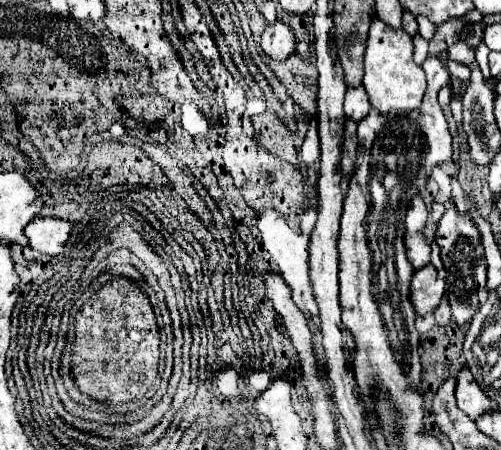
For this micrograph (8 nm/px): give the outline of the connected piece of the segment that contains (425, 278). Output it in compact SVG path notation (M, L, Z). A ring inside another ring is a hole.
M432 264L414 272L410 300L420 316L432 312L440 304L444 292L446 292L446 282L438 278L438 272Z

